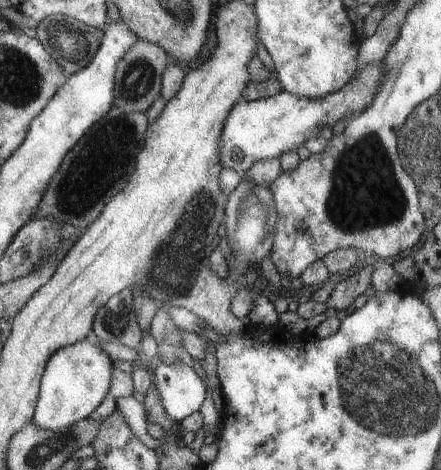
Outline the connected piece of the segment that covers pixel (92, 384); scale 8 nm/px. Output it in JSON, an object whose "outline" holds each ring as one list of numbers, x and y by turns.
{"outline":[[90,338,60,348,46,363,36,402,36,412,31,422,44,430,62,430,90,416,110,390,112,367,114,360,98,344,90,342]]}

